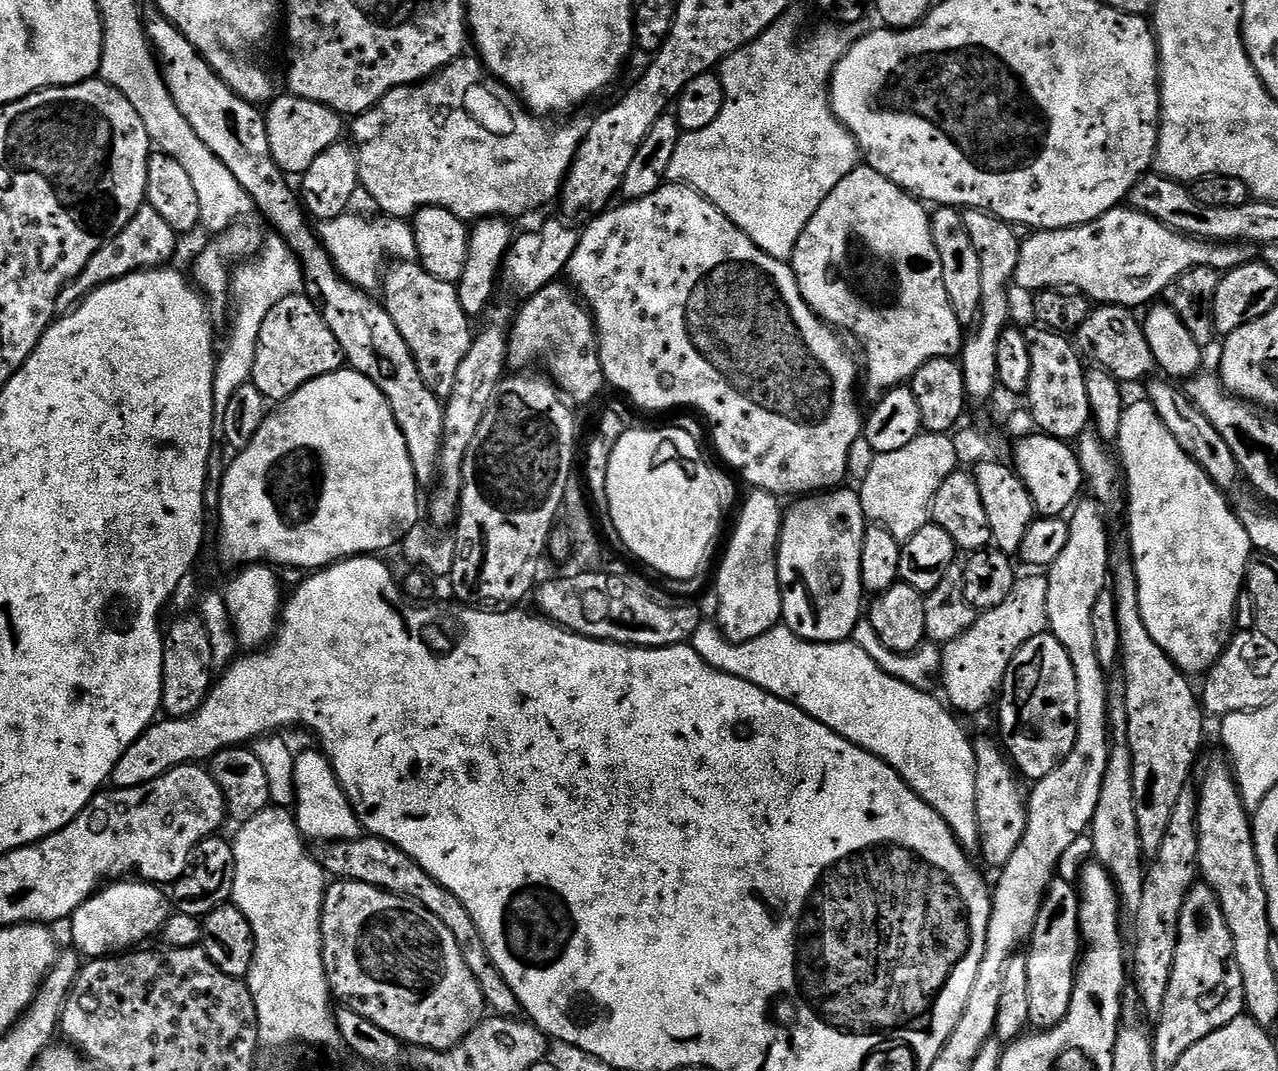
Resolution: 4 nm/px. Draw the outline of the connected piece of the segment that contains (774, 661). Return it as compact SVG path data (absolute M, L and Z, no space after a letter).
M701 622L698 630L694 630L690 647L714 670L748 680L754 686L774 694L774 698L782 698L782 702L793 704L810 718L822 722L822 726L834 730L851 744L858 745L886 762L908 783L910 790L918 794L918 798L926 801L944 819L965 852L972 854L979 849L974 740L960 729L959 722L955 720L957 717L949 711L943 699L935 700L932 692L914 690L914 686L906 686L906 682L886 674L886 670L882 670L878 662L874 662L874 658L870 658L870 654L852 643L851 639L837 644L815 644L809 640L800 640L786 627L777 626L750 642L731 644L715 623Z

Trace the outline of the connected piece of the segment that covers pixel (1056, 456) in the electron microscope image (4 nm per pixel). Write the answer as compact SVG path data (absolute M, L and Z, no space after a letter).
M1041 432L1021 437L1015 444L1017 446L1014 467L1016 473L1022 478L1037 513L1041 517L1063 517L1077 503L1081 495L1079 494L1080 488L1082 492L1086 484L1073 445L1067 441L1054 439L1053 436L1046 436Z

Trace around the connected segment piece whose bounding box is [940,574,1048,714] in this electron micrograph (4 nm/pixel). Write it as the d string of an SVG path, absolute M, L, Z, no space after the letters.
M1042 574L1019 577L1005 602L994 610L977 615L966 634L952 640L941 649L940 688L947 703L957 712L976 714L982 711L1003 687L1005 674L1022 645L1048 629L1046 590L1048 579Z

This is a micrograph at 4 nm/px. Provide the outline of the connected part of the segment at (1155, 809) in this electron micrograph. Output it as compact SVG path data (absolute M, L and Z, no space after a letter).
M1113 539L1108 553L1108 575L1110 591L1118 612L1118 638L1120 639L1119 667L1124 667L1124 698L1128 715L1128 745L1132 755L1132 777L1134 778L1134 814L1138 814L1138 834L1145 857L1158 854L1158 846L1162 846L1162 837L1166 835L1166 826L1170 822L1170 814L1174 814L1174 806L1178 798L1189 787L1188 779L1192 776L1192 767L1196 764L1196 755L1204 744L1204 718L1206 712L1202 707L1201 697L1197 689L1192 689L1193 681L1180 671L1174 661L1166 655L1150 638L1150 630L1146 630L1146 622L1142 622L1142 610L1138 602L1138 574L1134 566L1132 549L1127 539Z

